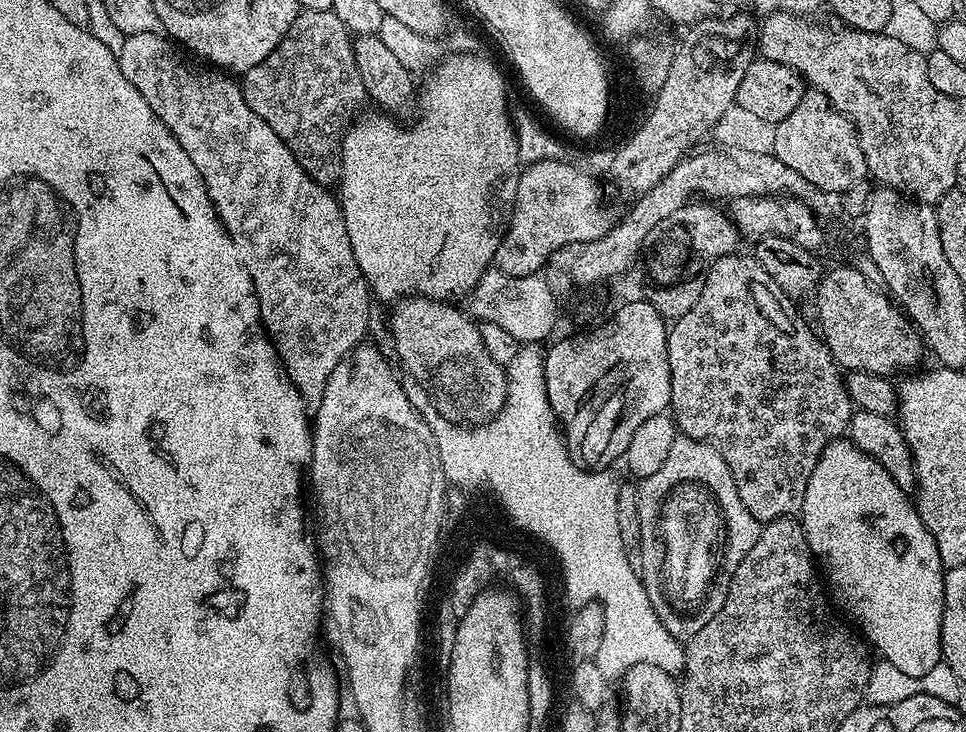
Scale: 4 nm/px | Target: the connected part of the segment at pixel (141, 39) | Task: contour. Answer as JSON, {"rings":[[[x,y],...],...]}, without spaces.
{"rings":[[[159,31],[124,36],[122,42],[124,45],[118,48],[122,74],[126,74],[126,78],[134,86],[134,90],[138,90],[138,94],[142,94],[142,98],[146,98],[150,110],[154,110],[154,114],[168,127],[170,134],[174,134],[174,138],[178,138],[178,146],[182,146],[182,150],[186,150],[186,154],[190,154],[190,162],[194,162],[194,166],[198,168],[198,174],[204,179],[208,196],[216,207],[216,213],[220,215],[220,221],[224,223],[229,238],[234,242],[234,250],[238,254],[242,266],[250,274],[256,297],[260,303],[260,322],[264,325],[268,339],[275,346],[276,353],[280,356],[280,362],[288,372],[288,377],[292,379],[292,384],[300,391],[305,401],[319,401],[320,396],[326,390],[326,382],[334,374],[334,370],[341,367],[360,347],[362,341],[367,337],[364,335],[368,332],[370,289],[368,283],[360,275],[358,262],[354,258],[354,250],[350,250],[350,234],[346,234],[346,218],[340,209],[339,199],[333,193],[331,196],[328,193],[331,191],[325,185],[310,178],[310,174],[306,174],[306,170],[300,165],[298,158],[294,158],[290,146],[286,146],[286,142],[282,142],[282,138],[278,138],[278,134],[274,134],[274,130],[270,130],[270,126],[266,126],[266,122],[262,118],[258,118],[258,114],[254,114],[254,110],[250,110],[244,97],[243,87],[237,81],[235,84],[232,81],[235,79],[231,75],[189,58],[167,35],[161,34]]]}

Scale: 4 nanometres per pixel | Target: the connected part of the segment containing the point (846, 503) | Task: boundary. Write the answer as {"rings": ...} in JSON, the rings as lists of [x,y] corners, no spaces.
{"rings":[[[837,438],[824,447],[824,453],[820,455],[818,462],[814,466],[814,472],[810,474],[810,482],[806,486],[806,494],[804,495],[802,523],[806,534],[806,542],[810,546],[813,557],[818,561],[826,580],[826,575],[828,575],[829,582],[834,587],[840,588],[841,594],[844,595],[845,606],[856,615],[856,620],[860,623],[861,629],[859,628],[859,631],[862,633],[863,639],[875,651],[877,648],[880,651],[879,655],[883,659],[890,661],[894,666],[898,666],[898,670],[902,670],[902,674],[925,676],[930,674],[930,670],[934,670],[934,666],[941,663],[942,660],[940,631],[942,630],[942,606],[944,605],[944,572],[940,563],[938,546],[934,542],[930,530],[926,530],[926,526],[916,509],[913,497],[909,493],[907,496],[904,491],[906,491],[905,485],[894,482],[892,475],[873,456],[856,447],[851,440]]]}

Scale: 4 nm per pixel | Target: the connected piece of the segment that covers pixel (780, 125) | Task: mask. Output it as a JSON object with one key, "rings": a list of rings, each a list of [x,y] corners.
{"rings":[[[805,91],[798,106],[794,106],[786,119],[779,120],[771,132],[771,153],[822,191],[844,192],[851,184],[859,184],[868,176],[866,158],[856,128],[847,116],[833,108],[826,94]]]}

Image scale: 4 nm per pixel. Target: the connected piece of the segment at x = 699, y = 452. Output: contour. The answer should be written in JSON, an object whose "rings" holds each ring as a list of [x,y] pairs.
{"rings":[[[683,434],[677,435],[673,444],[670,446],[669,452],[666,454],[665,461],[662,462],[654,474],[639,481],[636,489],[636,501],[638,502],[638,526],[640,527],[640,543],[638,551],[640,551],[640,564],[638,560],[638,568],[641,573],[648,572],[652,568],[652,536],[654,529],[658,524],[658,513],[661,508],[661,501],[671,490],[675,483],[681,480],[692,479],[703,486],[726,486],[726,498],[738,498],[738,486],[734,482],[734,478],[730,474],[730,466],[722,458],[722,454],[712,447],[711,443],[703,440],[693,440],[692,437]]]}

